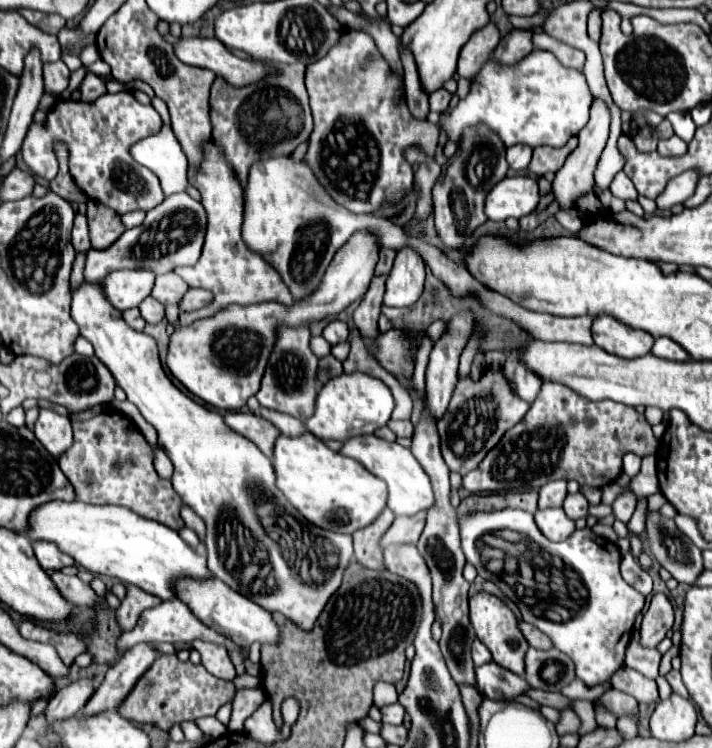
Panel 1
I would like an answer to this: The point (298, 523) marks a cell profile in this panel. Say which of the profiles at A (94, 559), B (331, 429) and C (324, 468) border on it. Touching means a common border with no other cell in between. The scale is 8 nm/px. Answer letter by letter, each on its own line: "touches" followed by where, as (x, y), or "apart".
A: touches (206, 563)
B: apart
C: touches (297, 510)

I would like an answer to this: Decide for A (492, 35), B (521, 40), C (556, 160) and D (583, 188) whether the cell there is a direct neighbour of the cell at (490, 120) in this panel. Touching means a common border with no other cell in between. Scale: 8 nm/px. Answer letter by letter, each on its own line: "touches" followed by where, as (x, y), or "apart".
A: touches (480, 66)
B: touches (514, 62)
C: touches (555, 147)
D: touches (588, 117)

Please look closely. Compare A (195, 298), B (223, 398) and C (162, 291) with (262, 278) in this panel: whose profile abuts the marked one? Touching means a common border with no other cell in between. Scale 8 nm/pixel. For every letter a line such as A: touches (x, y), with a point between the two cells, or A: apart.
A: touches (205, 303)
B: touches (239, 303)
C: touches (181, 278)

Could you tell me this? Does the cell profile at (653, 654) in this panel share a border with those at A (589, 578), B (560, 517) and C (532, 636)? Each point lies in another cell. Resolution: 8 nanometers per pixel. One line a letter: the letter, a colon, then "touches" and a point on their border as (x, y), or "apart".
A: touches (625, 651)
B: apart
C: apart

